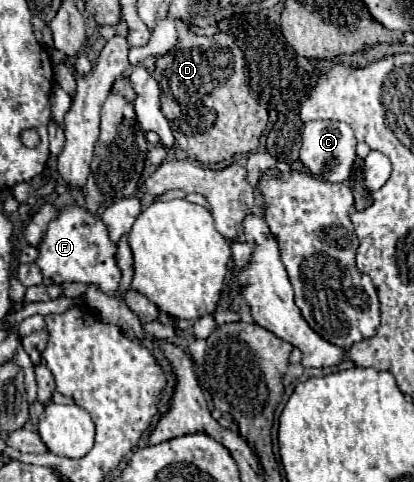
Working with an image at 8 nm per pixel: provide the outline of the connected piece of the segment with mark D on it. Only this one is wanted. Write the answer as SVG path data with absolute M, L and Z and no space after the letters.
M177 21L177 33L179 41L175 49L163 57L157 57L153 77L161 87L161 107L171 125L179 149L183 149L191 161L197 161L201 165L217 165L223 161L231 161L235 155L255 151L267 127L267 111L259 109L255 99L249 95L243 51L227 33L201 37L189 31L181 21Z

